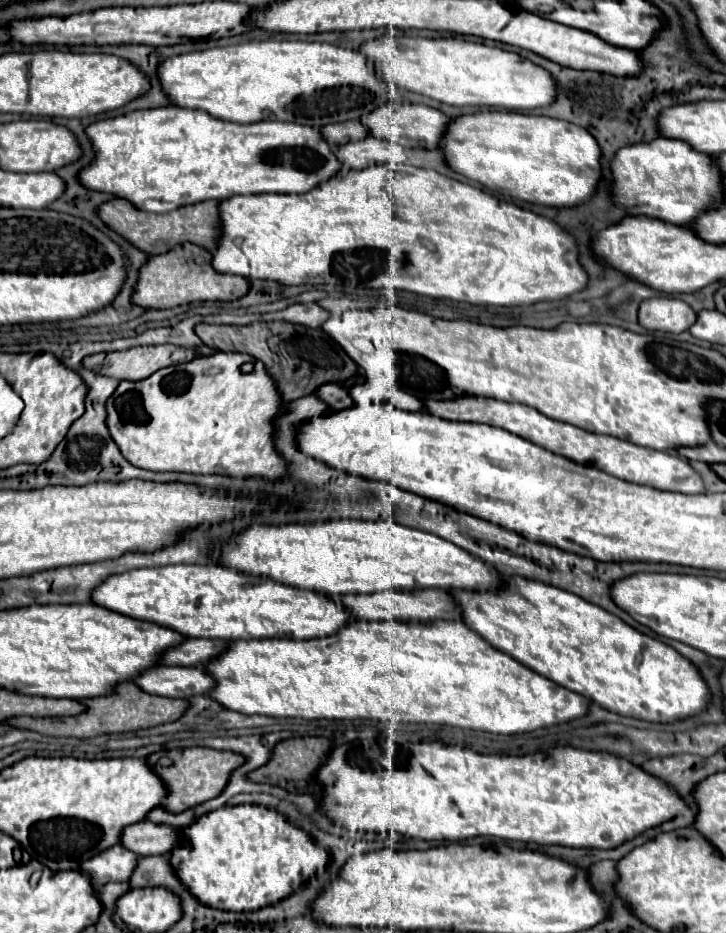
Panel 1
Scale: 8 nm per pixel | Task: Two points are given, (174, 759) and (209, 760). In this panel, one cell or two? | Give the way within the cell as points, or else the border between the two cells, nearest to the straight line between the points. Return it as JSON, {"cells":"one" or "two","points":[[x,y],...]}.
{"cells":"one","points":[[189,769]]}

